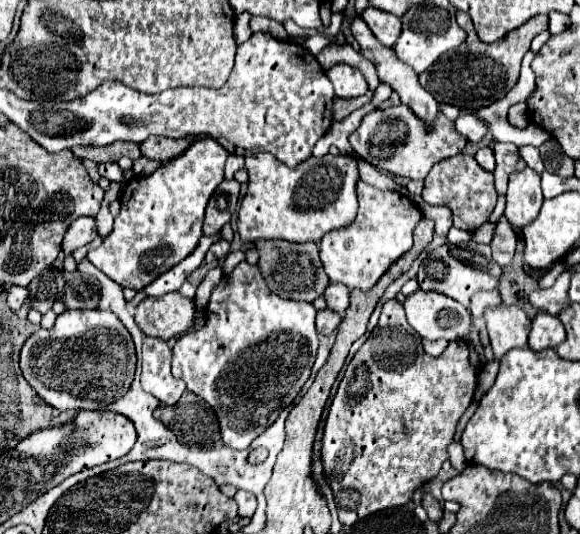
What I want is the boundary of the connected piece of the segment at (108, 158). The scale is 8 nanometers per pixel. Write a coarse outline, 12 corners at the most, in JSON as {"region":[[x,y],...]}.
{"region":[[113,142],[109,146],[71,148],[79,158],[117,162],[121,156],[139,158],[139,144]]}

